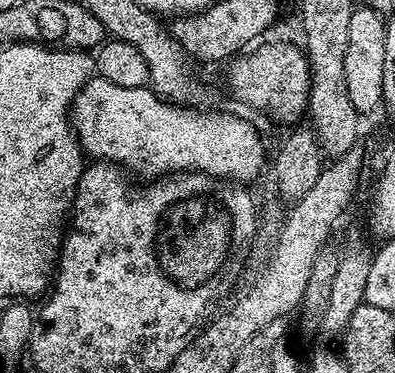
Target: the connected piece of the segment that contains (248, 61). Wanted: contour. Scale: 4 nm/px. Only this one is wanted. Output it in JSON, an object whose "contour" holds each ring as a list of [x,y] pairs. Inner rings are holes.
{"contour":[[[271,42],[258,48],[252,49],[251,54],[237,56],[228,65],[230,92],[237,101],[263,110],[288,126],[300,123],[306,115],[311,92],[311,70],[306,53],[297,44],[285,42]]]}

